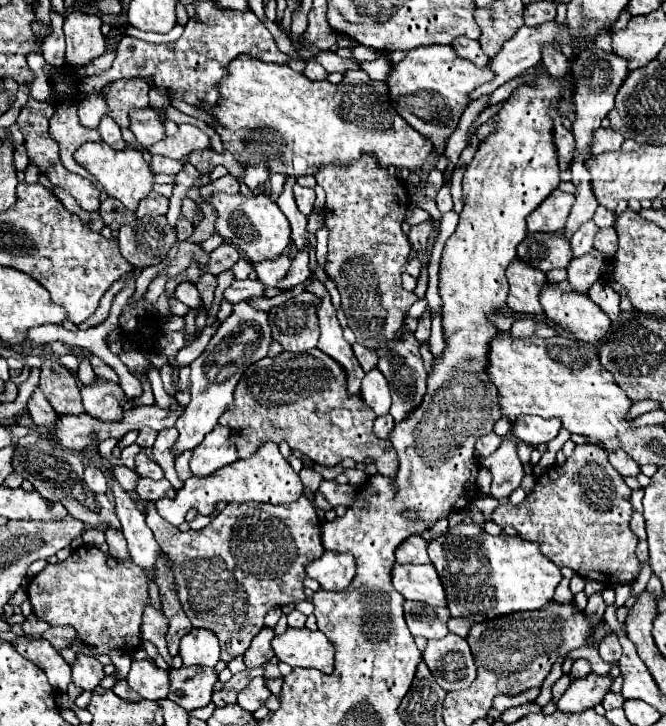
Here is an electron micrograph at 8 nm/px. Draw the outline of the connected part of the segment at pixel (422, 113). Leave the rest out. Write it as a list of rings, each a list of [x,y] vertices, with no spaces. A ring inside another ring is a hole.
[[[423,45],[409,51],[403,61],[395,63],[387,85],[395,111],[423,137],[433,141],[435,153],[441,157],[449,135],[457,129],[459,117],[471,101],[469,95],[493,77],[495,73],[491,73],[491,69],[471,65],[471,61],[457,57],[451,45]]]

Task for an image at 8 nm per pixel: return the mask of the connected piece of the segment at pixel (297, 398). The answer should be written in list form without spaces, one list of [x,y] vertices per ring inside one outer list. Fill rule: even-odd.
[[[311,349],[307,353],[283,351],[277,357],[265,357],[263,361],[251,365],[239,379],[239,385],[235,387],[235,401],[225,409],[219,423],[227,425],[233,431],[231,441],[235,441],[241,459],[247,459],[253,453],[257,453],[263,443],[285,441],[291,449],[305,453],[311,461],[319,465],[333,467],[347,457],[355,459],[357,463],[371,459],[381,475],[395,477],[399,459],[391,441],[381,441],[373,435],[371,427],[375,417],[377,415],[371,413],[371,409],[367,409],[361,397],[351,397],[347,393],[347,373],[343,373],[343,367],[339,367],[339,363],[333,361],[333,357],[321,353],[321,349]]]

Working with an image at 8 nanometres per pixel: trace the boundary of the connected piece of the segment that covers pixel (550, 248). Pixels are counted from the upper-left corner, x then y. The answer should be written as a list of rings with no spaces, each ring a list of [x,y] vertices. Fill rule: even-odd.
[[[533,233],[517,247],[517,259],[541,271],[565,269],[571,261],[571,247],[561,235]]]

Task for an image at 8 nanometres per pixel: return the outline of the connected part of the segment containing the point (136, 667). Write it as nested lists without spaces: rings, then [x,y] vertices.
[[[133,661],[131,671],[127,675],[127,683],[135,689],[143,699],[159,701],[169,693],[169,673],[151,661]]]

